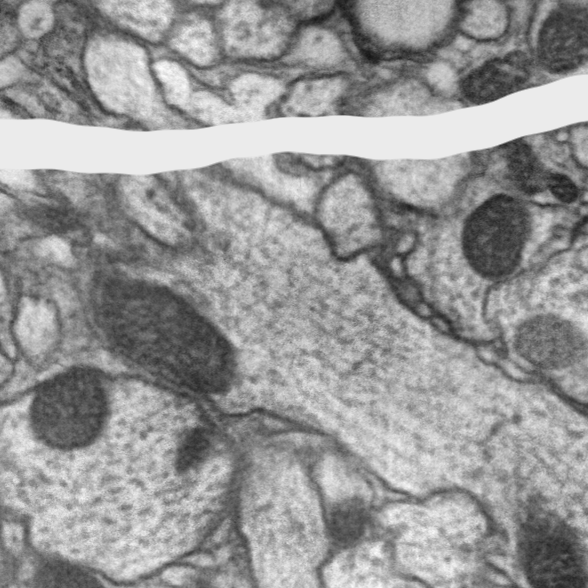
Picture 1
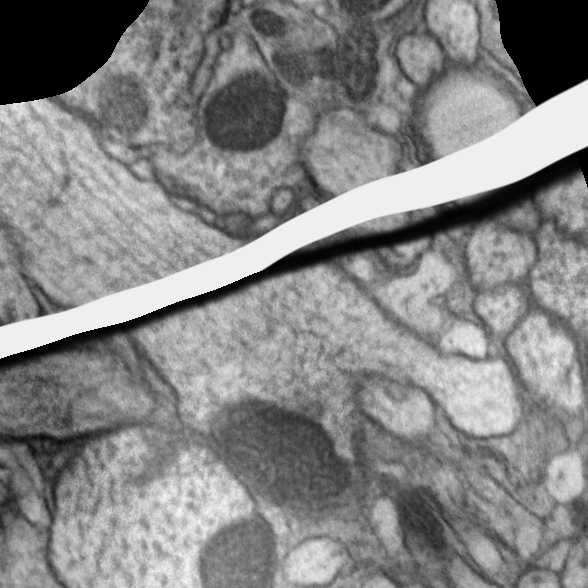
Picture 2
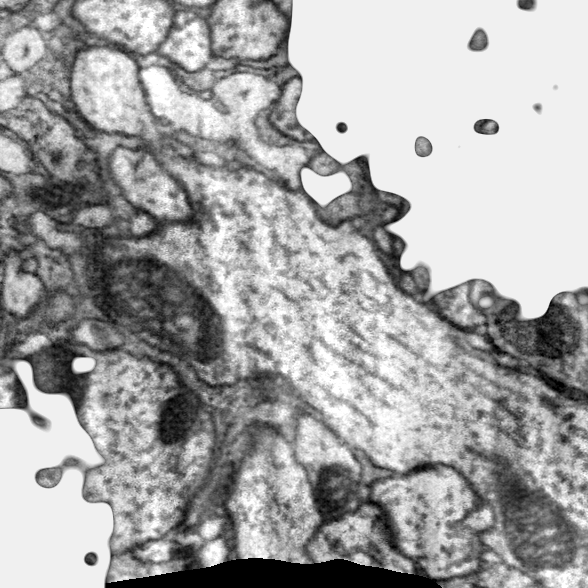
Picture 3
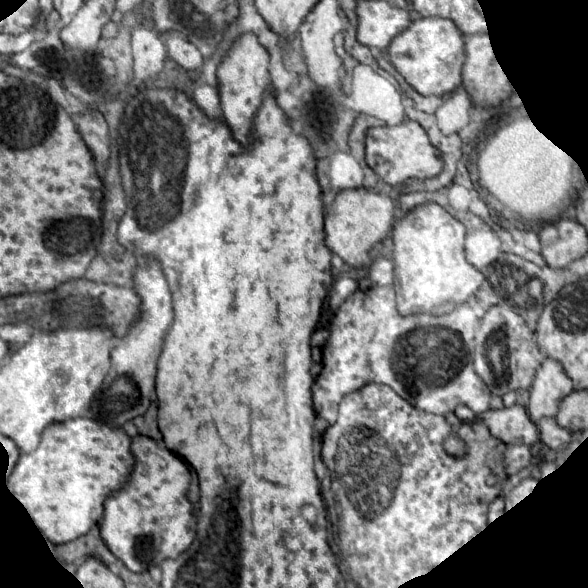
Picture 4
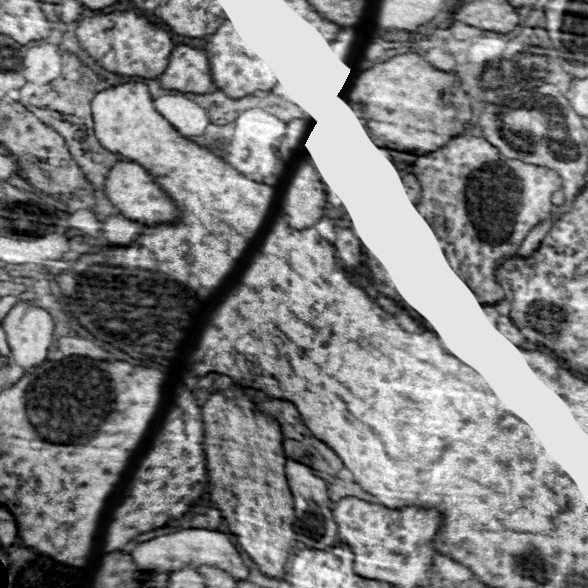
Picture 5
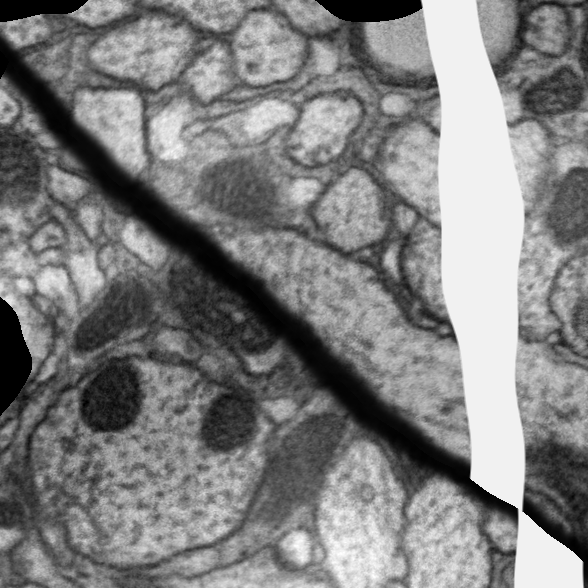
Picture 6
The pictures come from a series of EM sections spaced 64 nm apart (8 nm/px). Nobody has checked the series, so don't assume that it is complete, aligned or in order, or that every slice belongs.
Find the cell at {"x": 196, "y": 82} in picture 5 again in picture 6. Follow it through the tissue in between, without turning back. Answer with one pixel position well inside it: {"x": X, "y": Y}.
{"x": 211, "y": 72}

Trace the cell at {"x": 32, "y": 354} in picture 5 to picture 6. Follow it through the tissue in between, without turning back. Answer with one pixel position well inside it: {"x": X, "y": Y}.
{"x": 80, "y": 256}

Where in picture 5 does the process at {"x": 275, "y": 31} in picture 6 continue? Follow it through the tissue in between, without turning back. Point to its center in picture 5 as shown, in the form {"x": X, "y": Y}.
{"x": 241, "y": 60}

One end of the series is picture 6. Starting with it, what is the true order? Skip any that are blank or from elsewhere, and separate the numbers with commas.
6, 4, 3, 1, 2, 5

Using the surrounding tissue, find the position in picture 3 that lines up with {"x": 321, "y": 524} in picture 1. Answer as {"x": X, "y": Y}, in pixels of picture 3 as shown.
{"x": 308, "y": 500}

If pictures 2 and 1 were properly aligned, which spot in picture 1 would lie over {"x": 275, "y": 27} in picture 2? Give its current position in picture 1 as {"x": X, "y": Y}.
{"x": 556, "y": 182}

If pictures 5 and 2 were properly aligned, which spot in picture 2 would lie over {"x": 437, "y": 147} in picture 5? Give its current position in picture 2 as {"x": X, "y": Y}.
{"x": 310, "y": 154}

